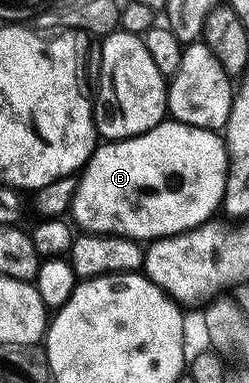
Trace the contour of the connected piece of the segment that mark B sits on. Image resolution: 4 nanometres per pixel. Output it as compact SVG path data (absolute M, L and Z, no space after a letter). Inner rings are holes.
M165 119L152 130L148 130L139 136L133 136L127 140L102 142L95 147L86 167L81 169L77 177L78 185L74 191L74 201L70 204L69 215L74 216L73 223L79 224L81 231L96 236L123 236L129 240L149 242L159 240L162 236L175 236L181 232L192 230L196 226L206 223L221 209L222 200L226 197L226 175L228 174L228 154L226 153L226 141L218 132L209 132L196 126L182 124L178 120Z

